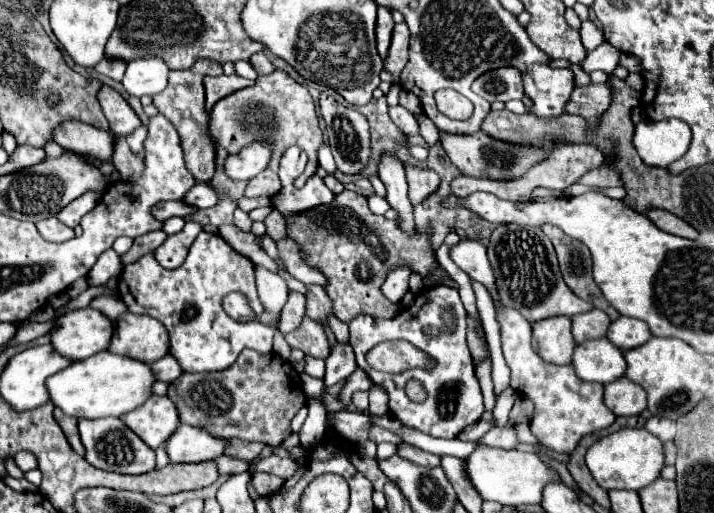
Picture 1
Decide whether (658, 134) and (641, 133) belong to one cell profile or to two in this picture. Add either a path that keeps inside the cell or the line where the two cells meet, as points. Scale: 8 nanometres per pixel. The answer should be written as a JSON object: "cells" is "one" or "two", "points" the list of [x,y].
{"cells":"one","points":[[649,135]]}

